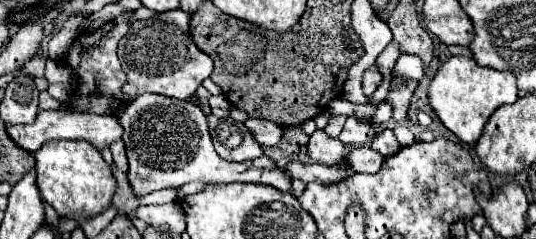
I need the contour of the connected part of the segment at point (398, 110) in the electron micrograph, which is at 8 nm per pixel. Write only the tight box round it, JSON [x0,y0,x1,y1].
[386,79,418,121]

